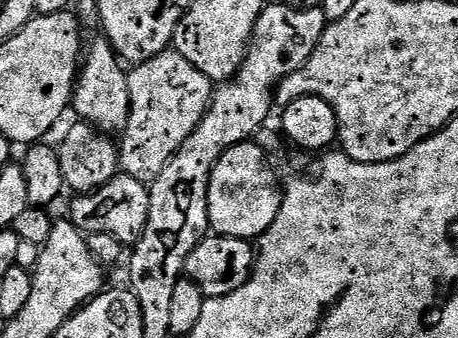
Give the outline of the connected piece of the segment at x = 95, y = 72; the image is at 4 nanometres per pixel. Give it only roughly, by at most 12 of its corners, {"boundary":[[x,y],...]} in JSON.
{"boundary":[[104,37],[88,47],[72,98],[110,135],[130,122],[129,76]]}

